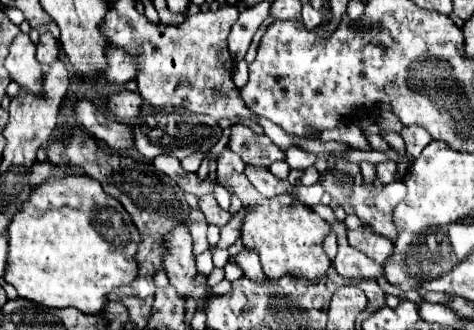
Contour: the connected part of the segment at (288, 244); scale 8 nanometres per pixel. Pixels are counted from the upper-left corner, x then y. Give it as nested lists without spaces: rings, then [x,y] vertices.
[[[228,149],[218,157],[218,181],[224,181],[224,185],[228,185],[228,191],[240,197],[242,205],[252,207],[252,213],[248,213],[242,221],[244,247],[258,253],[262,269],[270,281],[292,275],[316,285],[326,277],[332,265],[324,251],[324,239],[330,233],[330,225],[310,207],[300,203],[294,195],[276,195],[272,199],[260,197],[254,185],[244,177],[244,167],[246,163]]]

